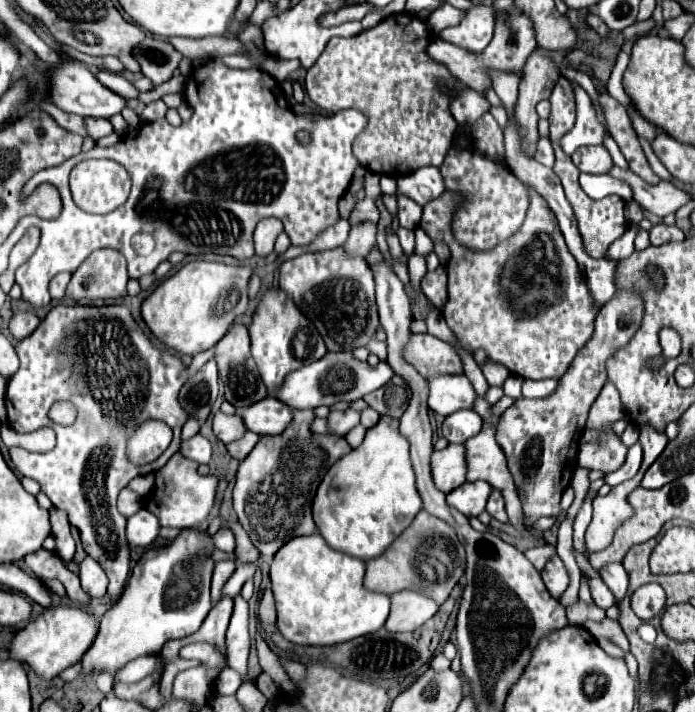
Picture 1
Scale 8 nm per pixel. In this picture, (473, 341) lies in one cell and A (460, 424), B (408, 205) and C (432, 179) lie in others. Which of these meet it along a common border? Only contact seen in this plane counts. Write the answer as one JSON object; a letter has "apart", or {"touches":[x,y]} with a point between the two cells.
{"A":"apart","B":{"touches":[421,216]},"C":{"touches":[434,199]}}

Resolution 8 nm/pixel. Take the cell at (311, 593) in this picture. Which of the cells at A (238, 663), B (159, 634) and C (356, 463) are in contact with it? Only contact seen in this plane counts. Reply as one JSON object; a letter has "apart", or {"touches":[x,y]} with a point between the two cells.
{"A":"apart","B":"apart","C":{"touches":[339,550]}}

